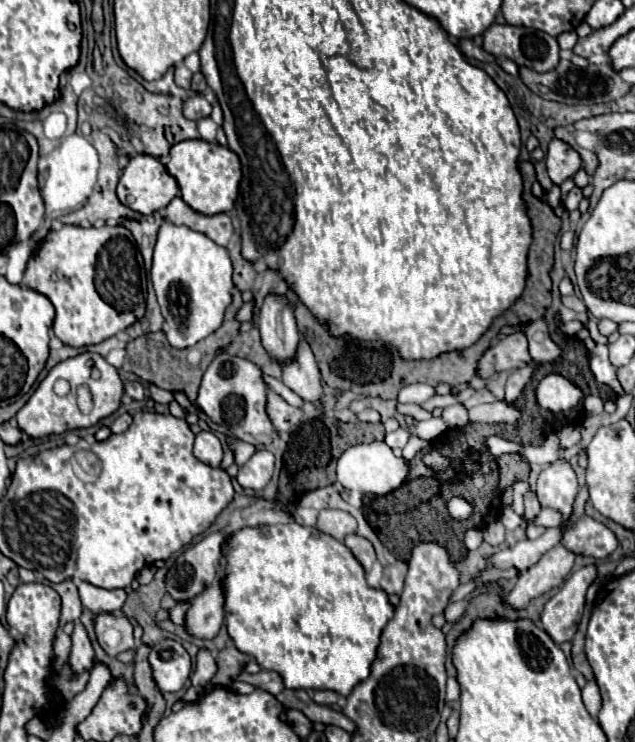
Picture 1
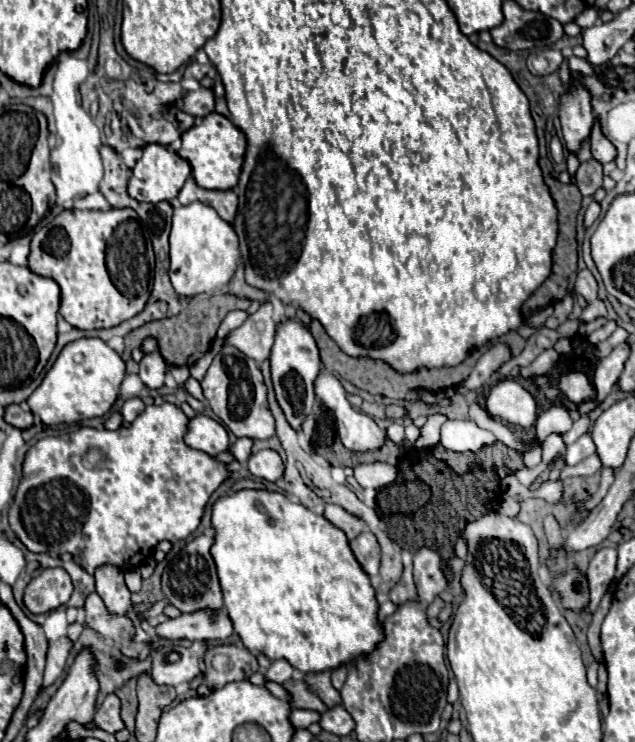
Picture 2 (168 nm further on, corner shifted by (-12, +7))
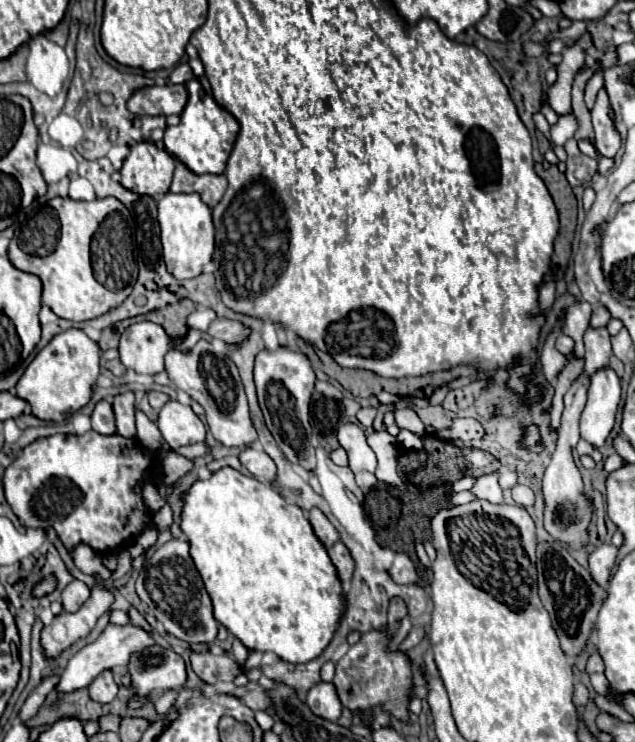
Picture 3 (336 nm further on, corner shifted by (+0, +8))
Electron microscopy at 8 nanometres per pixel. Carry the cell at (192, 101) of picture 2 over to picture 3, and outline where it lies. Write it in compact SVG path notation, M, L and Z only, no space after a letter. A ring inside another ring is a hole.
M184 85L142 87L128 101L128 109L136 115L180 115L188 101Z

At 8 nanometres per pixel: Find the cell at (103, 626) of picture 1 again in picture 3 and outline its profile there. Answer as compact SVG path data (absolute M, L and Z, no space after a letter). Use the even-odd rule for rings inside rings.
M74 579L74 581L62 591L64 611L68 611L68 613L78 611L78 609L84 605L84 601L88 599L88 595L90 595L90 587L88 587L86 583Z

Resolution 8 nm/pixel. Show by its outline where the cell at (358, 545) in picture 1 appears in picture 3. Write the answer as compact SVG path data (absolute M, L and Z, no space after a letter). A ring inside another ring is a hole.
M342 541L334 543L330 549L328 549L328 555L336 567L336 573L338 573L338 579L340 583L348 583L352 579L352 573L354 573L354 561L350 557L350 551L346 549L346 545Z

